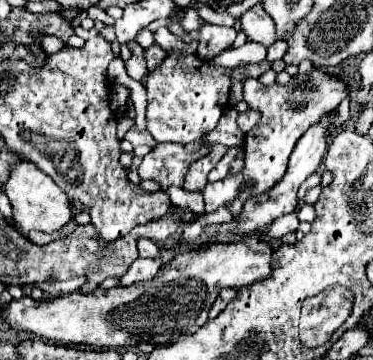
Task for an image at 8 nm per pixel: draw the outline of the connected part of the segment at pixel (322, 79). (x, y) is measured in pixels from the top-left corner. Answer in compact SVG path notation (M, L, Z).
M313 69L309 75L295 75L289 85L263 87L257 79L243 77L245 103L261 113L261 121L245 135L245 167L239 173L227 175L221 181L207 183L203 189L205 213L215 213L219 207L227 207L233 217L239 217L249 197L267 193L285 175L289 155L299 137L315 125L325 113L335 111L347 93L347 83L339 77L331 77L321 69Z

